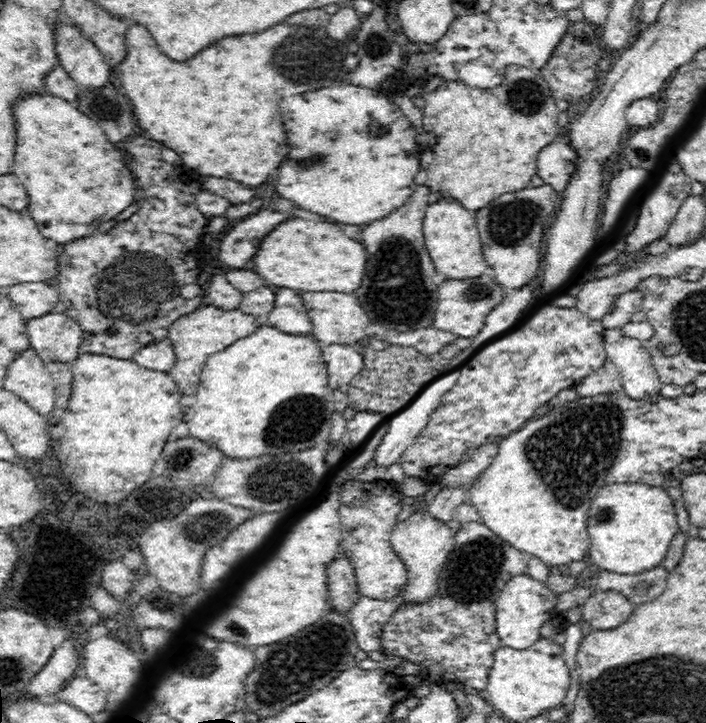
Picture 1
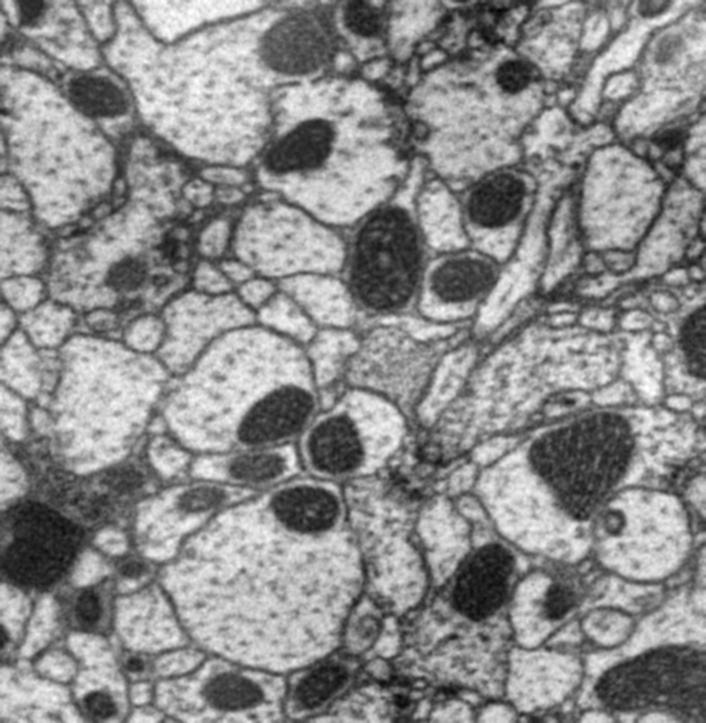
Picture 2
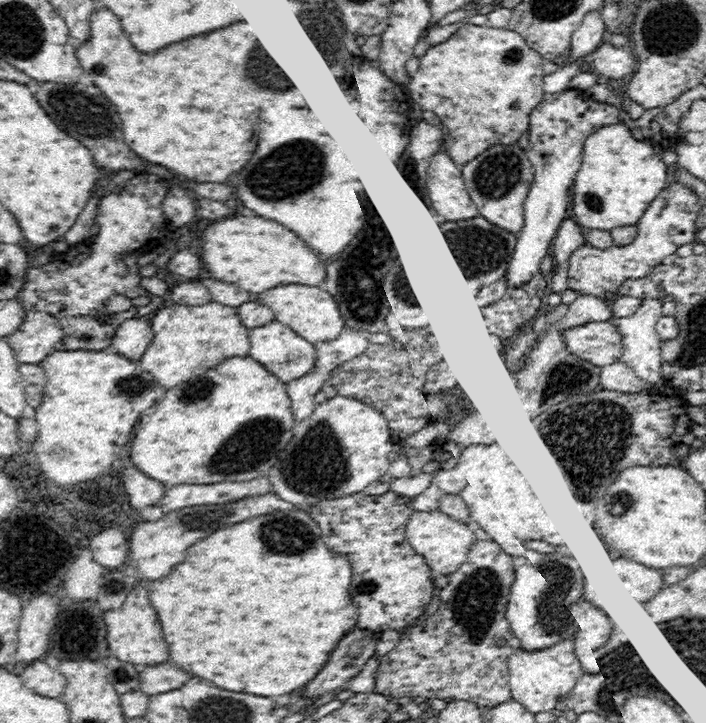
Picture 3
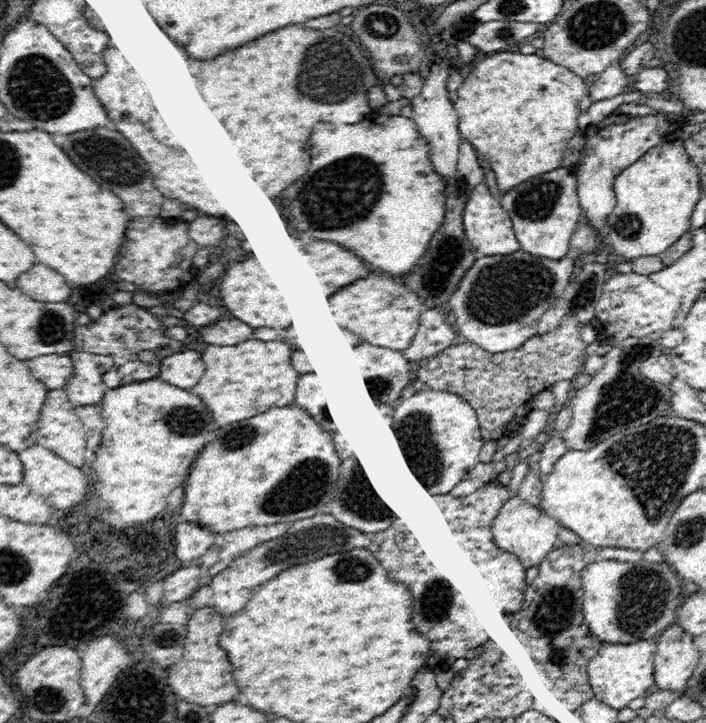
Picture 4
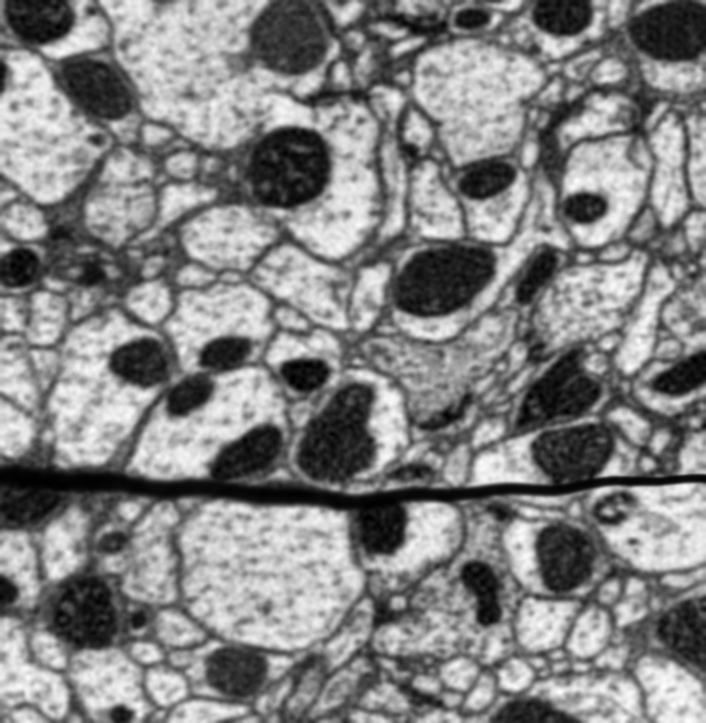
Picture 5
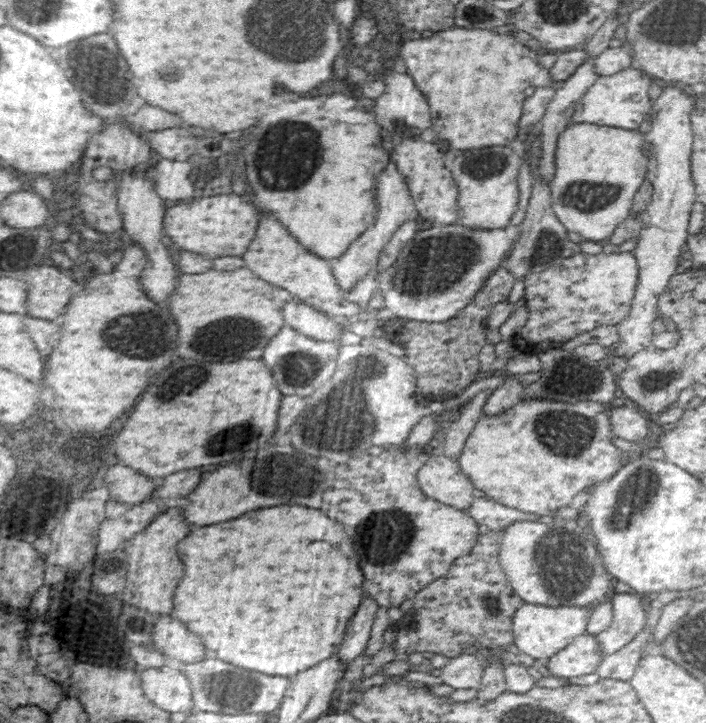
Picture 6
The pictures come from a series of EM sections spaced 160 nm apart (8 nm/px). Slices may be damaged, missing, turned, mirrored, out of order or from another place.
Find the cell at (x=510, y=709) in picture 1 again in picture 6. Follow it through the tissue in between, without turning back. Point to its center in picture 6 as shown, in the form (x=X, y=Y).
(x=540, y=631)

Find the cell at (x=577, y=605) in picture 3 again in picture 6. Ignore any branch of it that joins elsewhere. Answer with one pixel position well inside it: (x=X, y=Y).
(x=582, y=657)

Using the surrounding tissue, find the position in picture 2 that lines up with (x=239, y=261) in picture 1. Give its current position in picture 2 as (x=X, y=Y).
(x=230, y=252)

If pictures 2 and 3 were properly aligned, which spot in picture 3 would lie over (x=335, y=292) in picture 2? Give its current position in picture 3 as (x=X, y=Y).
(x=322, y=314)

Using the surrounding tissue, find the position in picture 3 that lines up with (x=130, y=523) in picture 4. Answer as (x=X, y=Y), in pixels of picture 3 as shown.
(x=70, y=471)

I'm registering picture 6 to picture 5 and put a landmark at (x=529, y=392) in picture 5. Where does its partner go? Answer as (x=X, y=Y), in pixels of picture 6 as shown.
(x=529, y=379)

